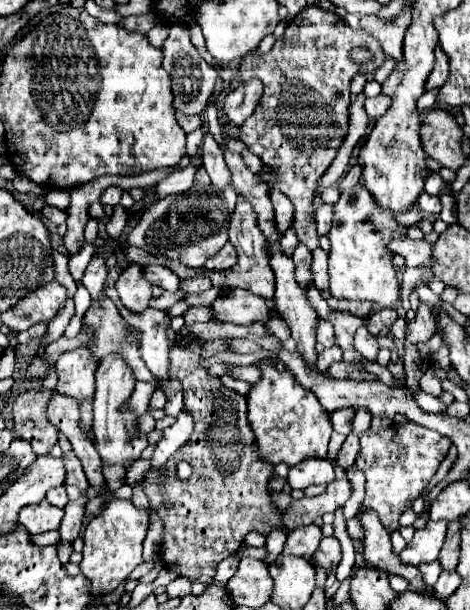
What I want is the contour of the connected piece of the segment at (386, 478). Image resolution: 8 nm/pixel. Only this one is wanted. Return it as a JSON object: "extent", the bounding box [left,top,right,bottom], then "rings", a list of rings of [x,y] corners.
{"extent":[356,421,450,531],"rings":[[[410,421],[402,425],[390,425],[382,433],[362,433],[360,453],[356,459],[356,465],[366,475],[366,499],[362,505],[374,509],[388,531],[398,529],[400,513],[410,509],[412,501],[422,495],[438,465],[446,457],[448,447],[450,441],[446,437],[440,437],[440,433]]]}

